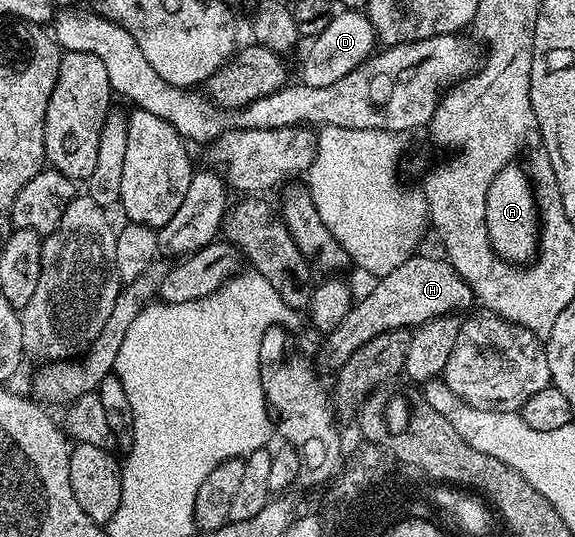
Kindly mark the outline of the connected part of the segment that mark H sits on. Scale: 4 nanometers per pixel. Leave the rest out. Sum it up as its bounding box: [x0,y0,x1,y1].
[315,253,475,373]

